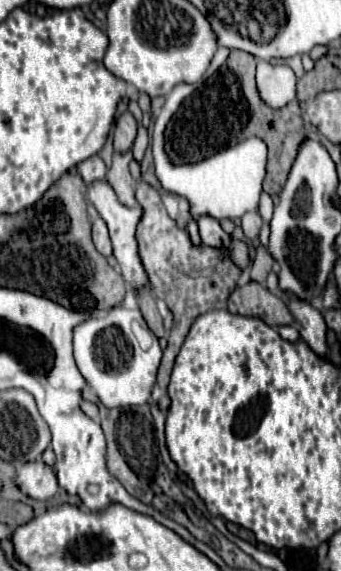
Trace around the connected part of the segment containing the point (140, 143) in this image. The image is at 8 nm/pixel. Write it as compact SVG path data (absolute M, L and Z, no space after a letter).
M139 126L139 132L137 132L137 138L135 138L135 144L133 144L133 158L137 162L143 160L143 154L147 150L147 144L149 144L149 136L147 136L147 130L143 126Z

